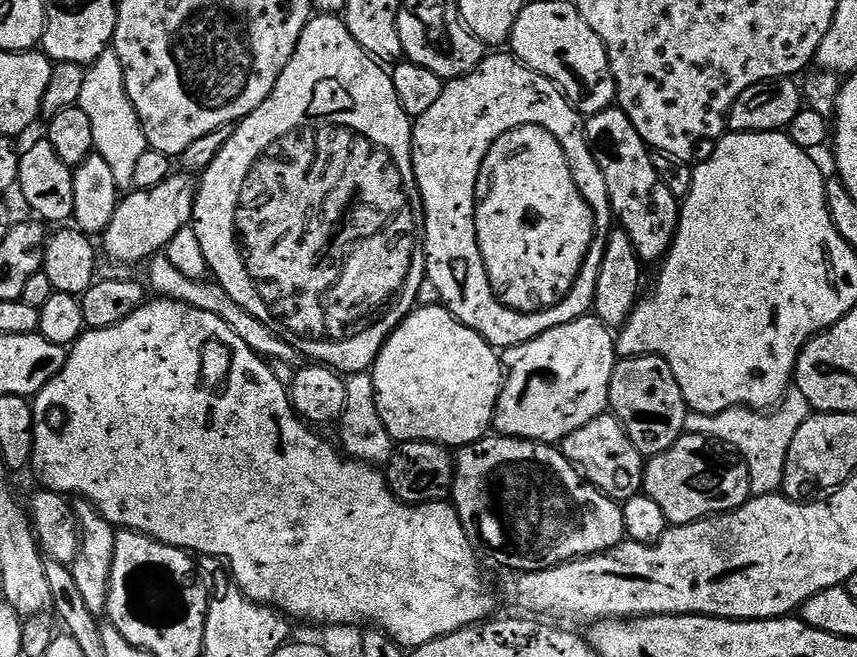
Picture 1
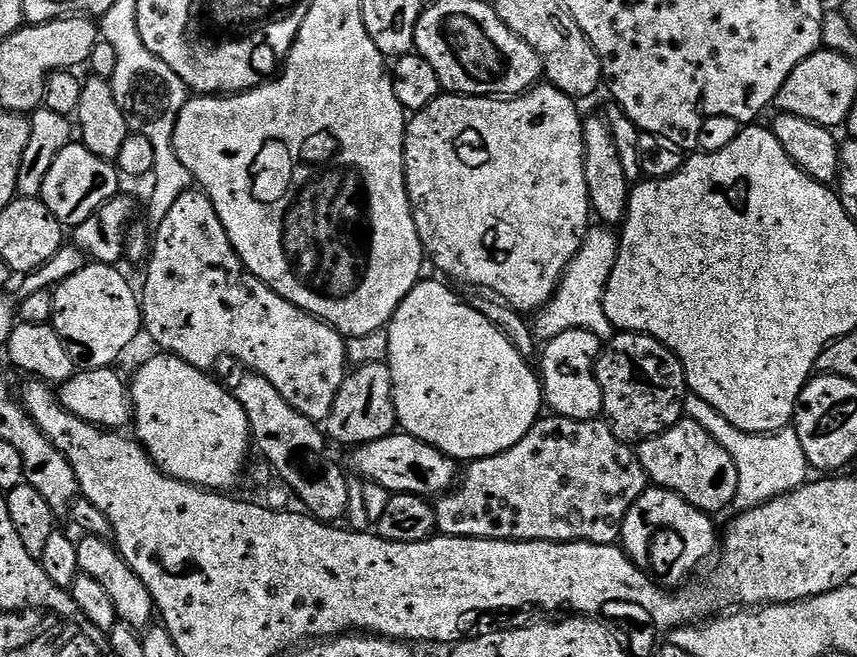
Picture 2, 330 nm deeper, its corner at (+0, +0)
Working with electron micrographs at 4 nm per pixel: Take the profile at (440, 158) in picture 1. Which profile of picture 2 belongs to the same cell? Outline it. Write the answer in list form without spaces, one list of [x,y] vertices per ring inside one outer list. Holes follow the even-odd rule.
[[[544,82],[529,88],[522,96],[511,98],[442,94],[407,121],[404,133],[404,177],[408,183],[408,197],[416,223],[416,239],[422,242],[424,255],[431,267],[433,264],[438,271],[445,272],[449,281],[473,284],[480,288],[476,290],[487,290],[491,295],[501,296],[510,306],[514,306],[514,310],[525,314],[539,313],[552,300],[568,263],[578,254],[584,235],[590,227],[590,205],[584,169],[584,120],[576,108],[579,108],[577,101]]]

